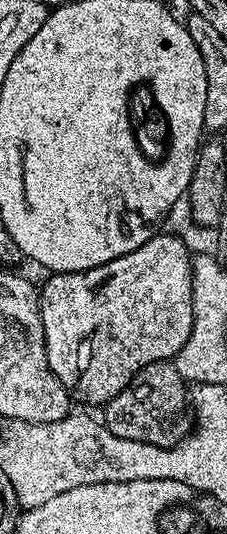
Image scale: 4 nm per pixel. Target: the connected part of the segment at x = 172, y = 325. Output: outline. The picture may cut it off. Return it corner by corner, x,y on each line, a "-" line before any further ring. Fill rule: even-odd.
159,232
150,238
148,242
141,244
141,248
137,248
117,260
106,262
104,266
89,268
72,274
52,273
48,277
51,279
44,286
41,286
41,293
39,294
40,316
44,322
48,367
55,374
57,380
64,385
65,389
70,391
72,395
77,396
77,394
80,394
87,402
106,404
113,396
117,396
117,392
121,392
129,385
133,380
133,376
137,376
137,372
141,372
141,368
145,368
154,362
165,362
174,359
175,355
181,352
181,348
189,340
193,328
193,304
191,303
193,300
193,288
191,287
192,261
192,251
187,251
187,246
181,239
174,238
171,234

